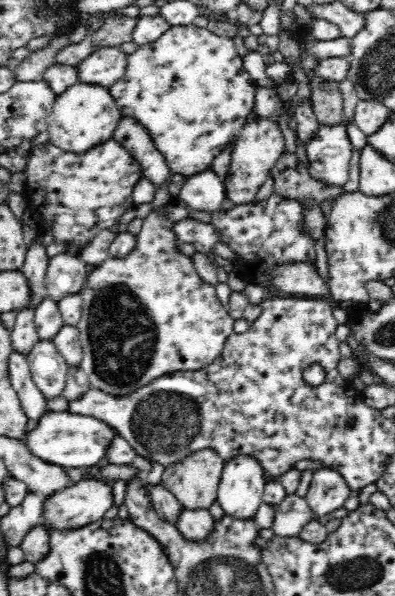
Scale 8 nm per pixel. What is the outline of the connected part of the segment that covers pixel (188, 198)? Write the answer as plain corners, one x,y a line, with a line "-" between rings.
205,170
187,177
177,200
199,211
214,212
226,202
225,185
214,171

